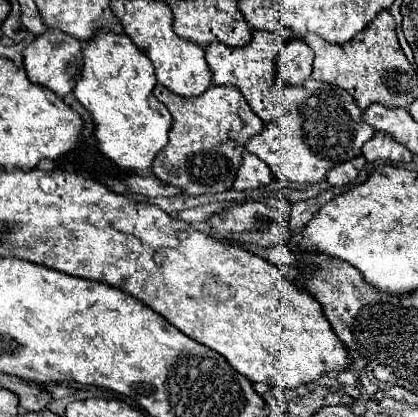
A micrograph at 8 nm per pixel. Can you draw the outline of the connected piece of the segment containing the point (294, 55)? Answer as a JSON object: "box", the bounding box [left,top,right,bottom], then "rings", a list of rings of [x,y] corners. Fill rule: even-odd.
{"box":[276,39,313,85],"rings":[[[291,39],[276,59],[277,77],[283,85],[303,85],[311,77],[313,51],[301,39]]]}

